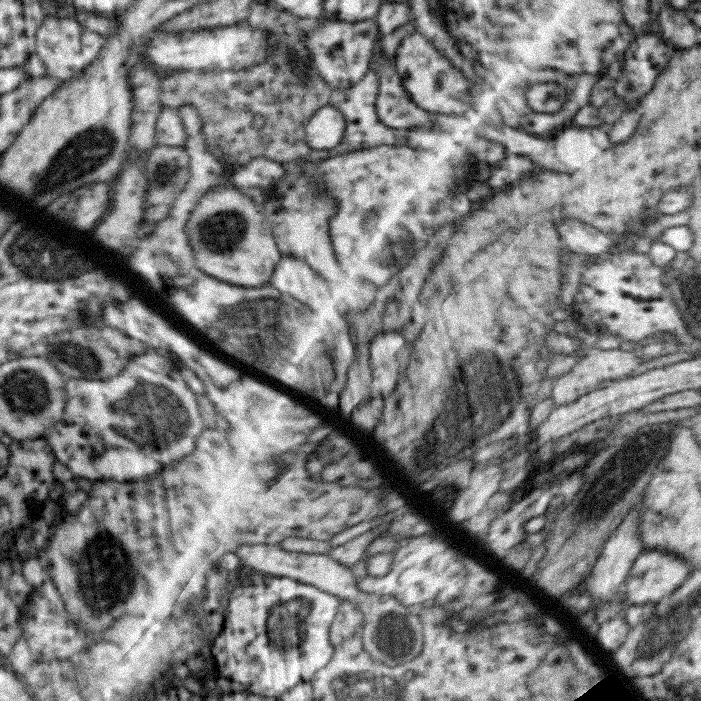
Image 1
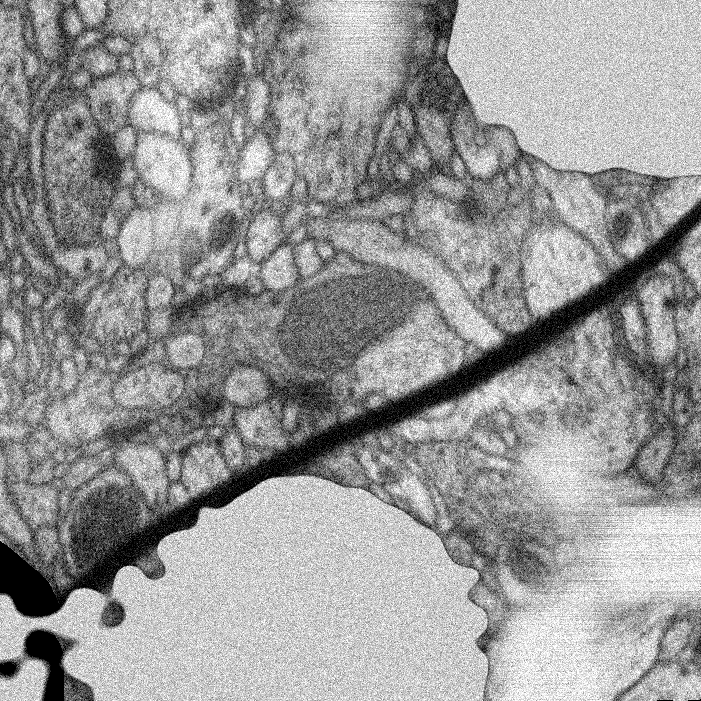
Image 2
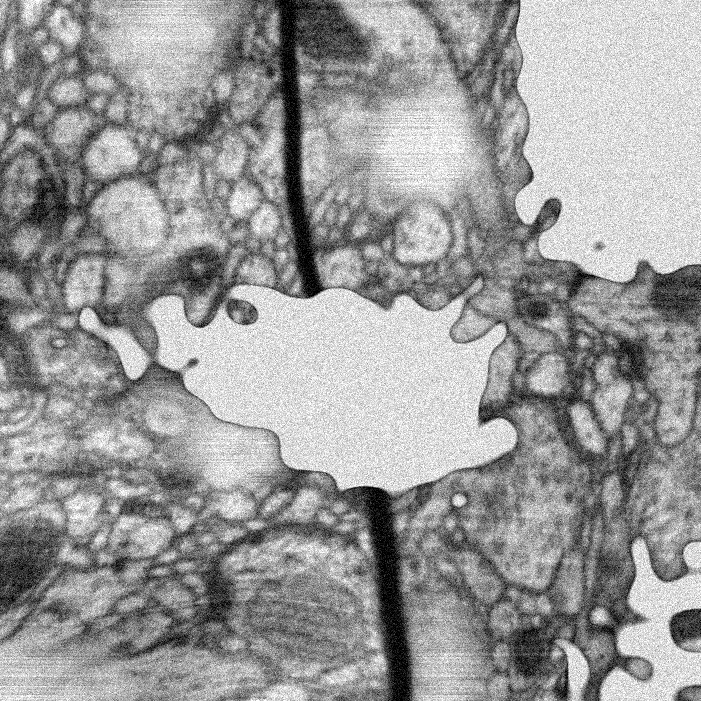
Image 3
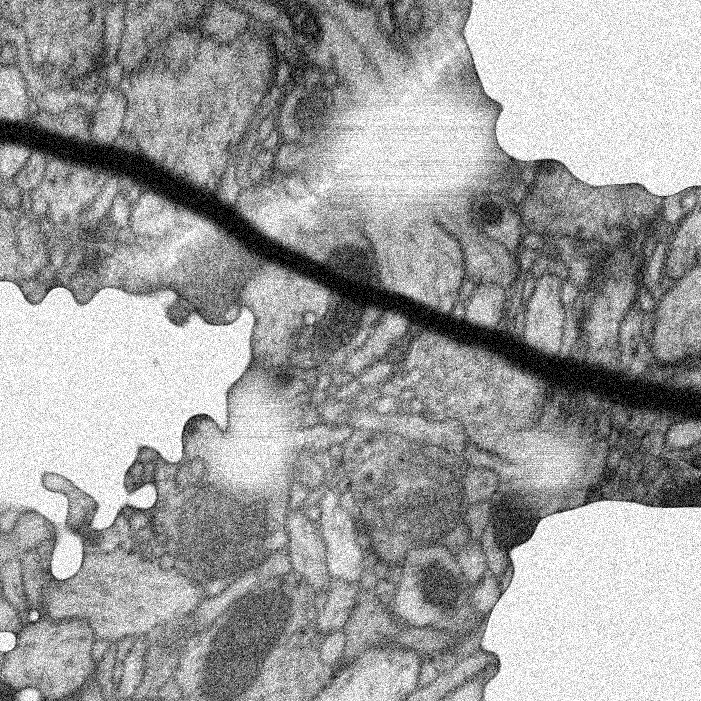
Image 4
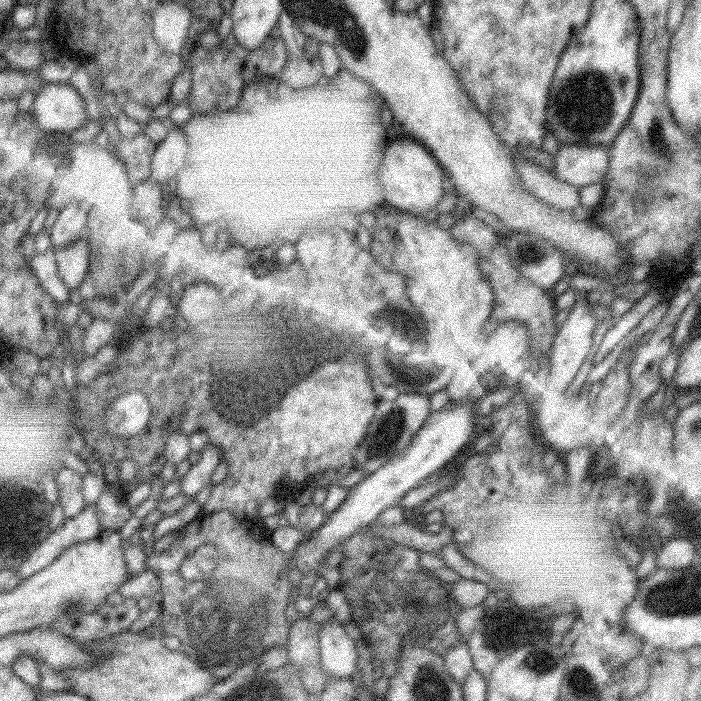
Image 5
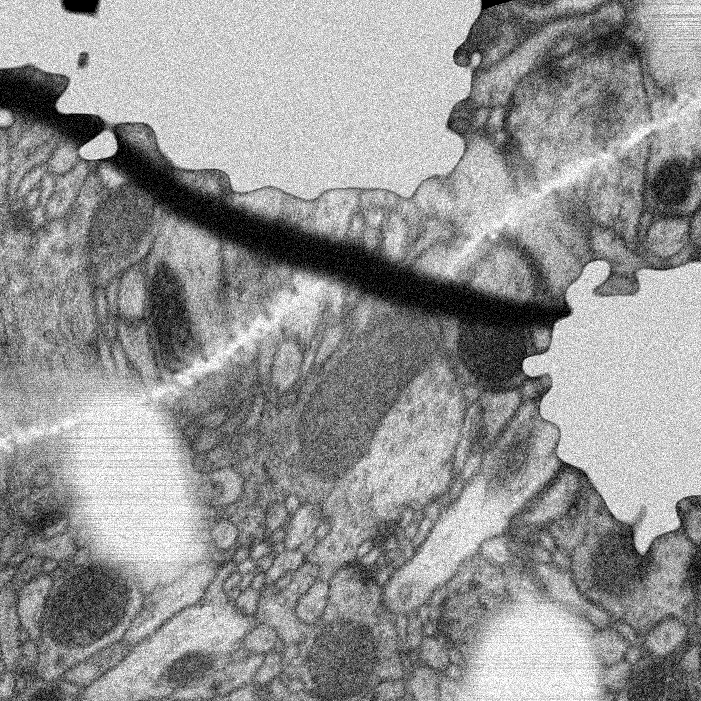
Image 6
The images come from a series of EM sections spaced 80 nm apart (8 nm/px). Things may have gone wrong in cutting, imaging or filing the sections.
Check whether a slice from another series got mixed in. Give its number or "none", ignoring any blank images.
1

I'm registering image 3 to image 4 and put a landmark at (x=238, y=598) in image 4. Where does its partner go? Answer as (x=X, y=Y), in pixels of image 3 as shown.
(x=340, y=687)

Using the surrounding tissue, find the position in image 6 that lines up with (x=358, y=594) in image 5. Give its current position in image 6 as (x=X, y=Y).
(x=467, y=633)

